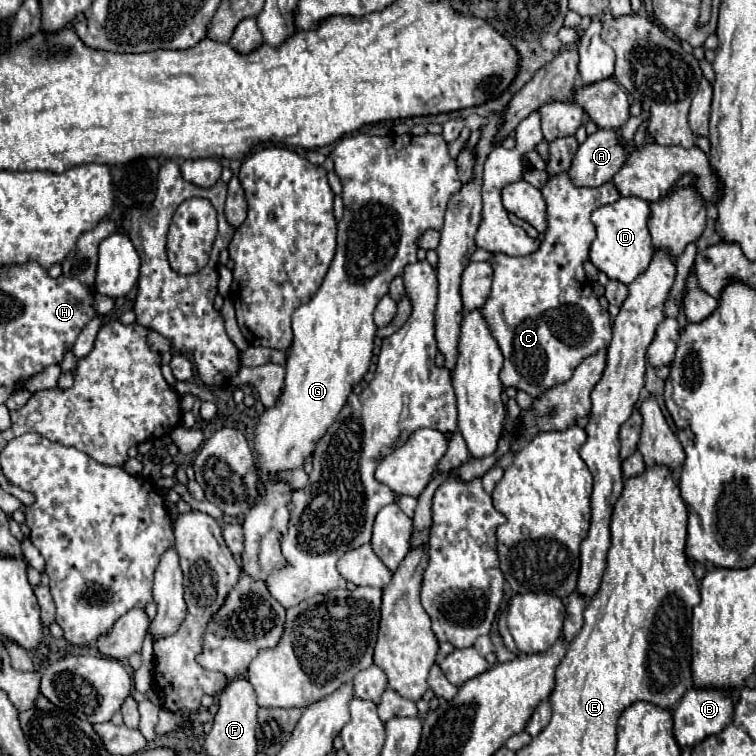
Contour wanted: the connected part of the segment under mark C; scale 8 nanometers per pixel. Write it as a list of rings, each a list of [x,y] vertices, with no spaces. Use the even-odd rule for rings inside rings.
[[[563,171],[559,175],[553,175],[547,185],[541,189],[543,197],[545,197],[545,203],[547,203],[547,221],[549,221],[549,229],[545,231],[545,237],[543,237],[543,245],[539,245],[537,251],[529,253],[529,255],[523,255],[523,257],[509,257],[509,255],[495,255],[495,259],[491,261],[491,267],[493,267],[493,289],[491,289],[491,295],[487,299],[487,303],[483,305],[481,313],[485,317],[485,323],[489,325],[491,329],[491,335],[495,337],[503,357],[505,357],[505,365],[501,369],[501,383],[503,387],[515,387],[515,389],[521,389],[525,393],[529,393],[531,397],[539,397],[545,389],[549,387],[555,387],[563,381],[567,381],[571,377],[571,373],[575,371],[575,367],[579,365],[579,361],[583,361],[585,357],[591,357],[595,355],[597,351],[605,349],[611,341],[611,319],[609,319],[609,313],[607,309],[603,309],[591,289],[591,285],[587,283],[587,277],[585,277],[585,271],[583,271],[583,263],[589,259],[589,247],[591,247],[591,241],[595,239],[595,225],[591,223],[591,213],[599,207],[599,205],[607,205],[611,201],[617,201],[619,199],[619,191],[615,189],[615,185],[609,181],[609,183],[603,183],[601,187],[577,187],[571,179],[569,179],[569,173]]]

